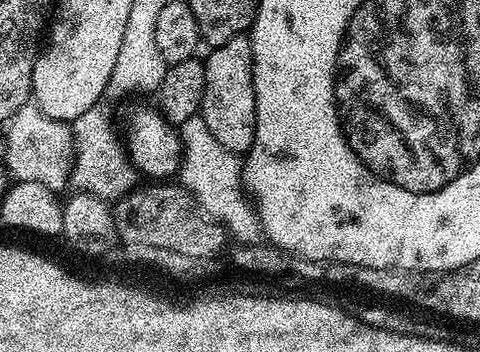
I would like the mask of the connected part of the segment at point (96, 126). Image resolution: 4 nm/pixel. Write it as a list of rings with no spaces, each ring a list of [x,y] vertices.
[[[99,101],[92,109],[80,113],[72,120],[74,128],[74,168],[70,170],[70,183],[75,192],[86,191],[107,201],[123,199],[133,191],[140,179],[140,172],[134,167],[126,153],[123,140],[114,132],[114,119]]]

